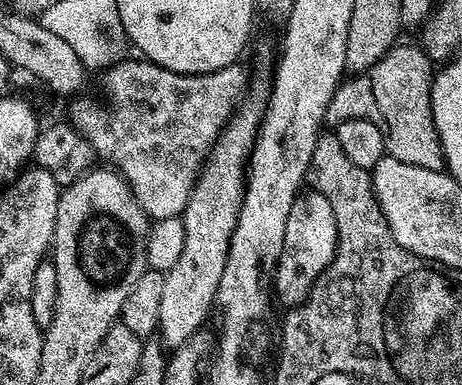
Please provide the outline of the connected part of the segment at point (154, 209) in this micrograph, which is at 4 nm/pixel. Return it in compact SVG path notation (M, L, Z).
M122 59L104 70L105 101L109 104L106 109L101 109L99 102L81 95L68 102L67 121L91 143L94 154L100 160L102 157L106 166L116 169L125 178L135 199L139 199L143 211L150 219L162 221L181 217L191 199L193 184L197 182L197 175L213 149L217 136L246 96L251 73L241 63L234 63L217 71L176 73L159 67L153 61L129 60Z

